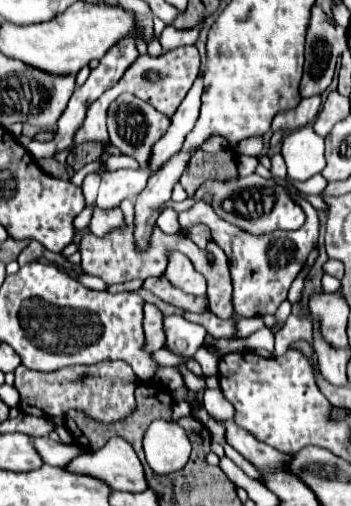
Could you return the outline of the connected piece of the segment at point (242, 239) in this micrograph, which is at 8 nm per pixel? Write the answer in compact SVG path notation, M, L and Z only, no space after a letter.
M197 202L189 212L179 214L181 228L189 228L193 224L205 224L211 230L213 240L223 248L223 252L229 258L231 278L235 282L233 286L233 304L235 312L241 316L263 316L263 314L275 314L279 304L287 298L287 290L295 276L301 272L311 248L315 246L319 238L319 220L313 206L305 204L307 222L299 230L291 232L267 232L267 234L251 234L243 228L233 226L231 222L217 216L217 212L205 204Z

